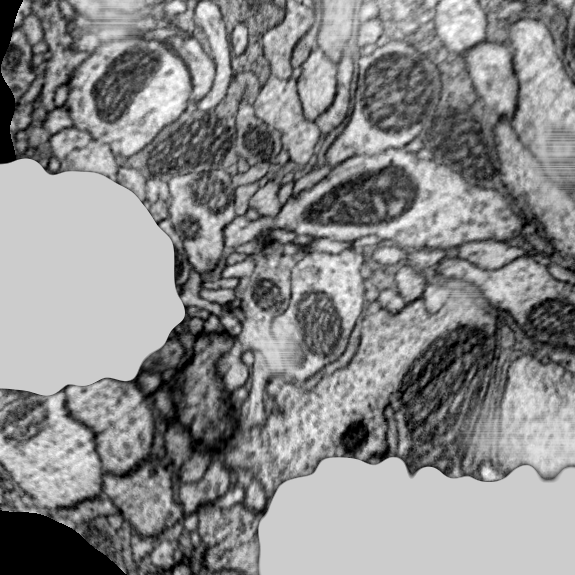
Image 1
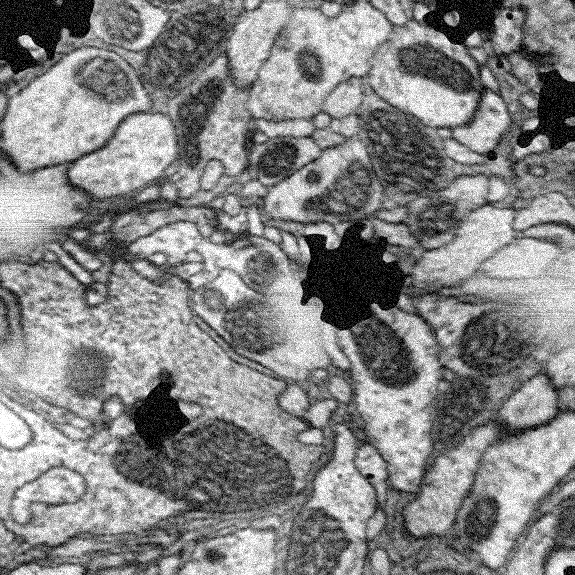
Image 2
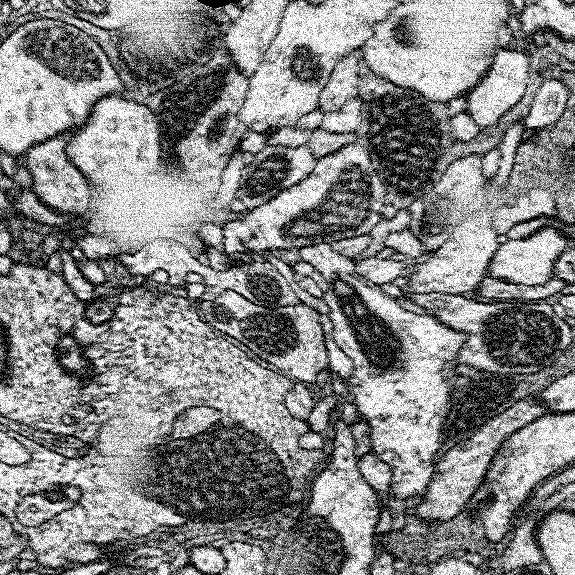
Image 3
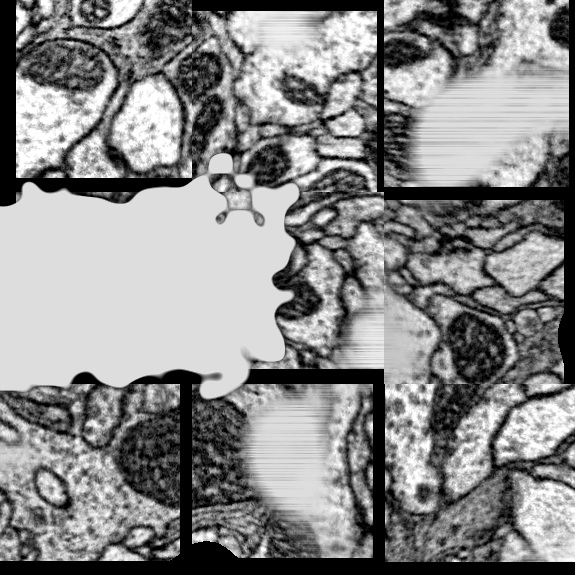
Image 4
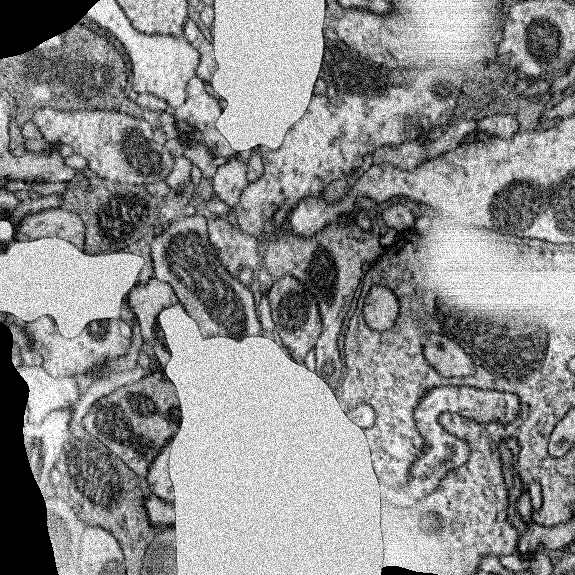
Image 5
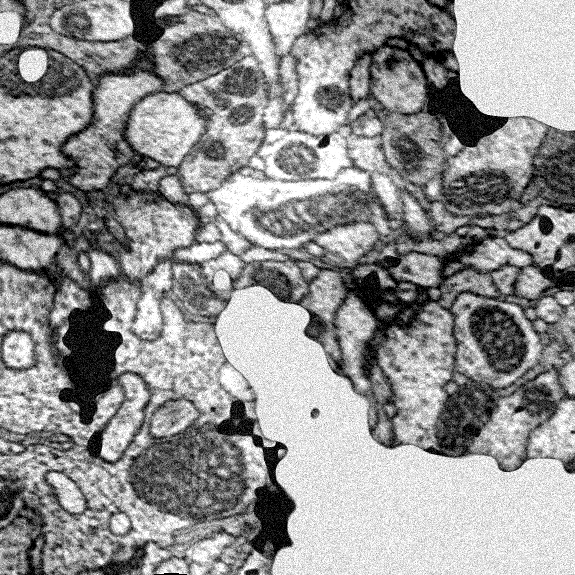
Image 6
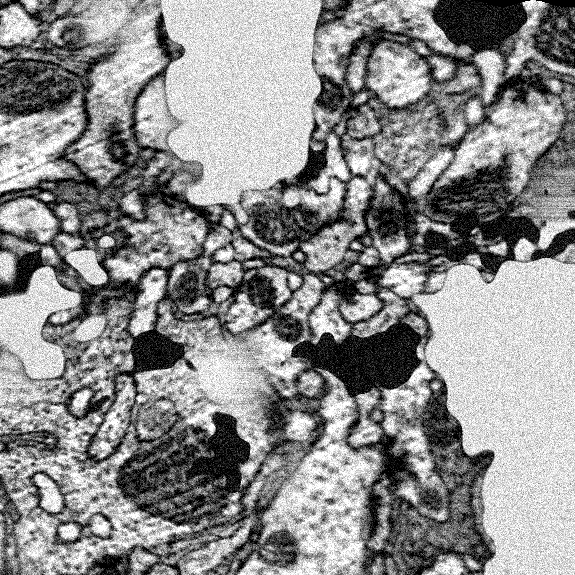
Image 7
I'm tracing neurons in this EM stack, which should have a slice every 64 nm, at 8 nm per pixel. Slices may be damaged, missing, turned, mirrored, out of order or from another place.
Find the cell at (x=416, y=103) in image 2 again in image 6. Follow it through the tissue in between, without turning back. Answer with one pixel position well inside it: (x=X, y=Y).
(x=395, y=79)

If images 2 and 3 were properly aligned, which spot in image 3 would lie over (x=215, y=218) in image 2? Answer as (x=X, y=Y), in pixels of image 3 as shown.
(x=200, y=240)

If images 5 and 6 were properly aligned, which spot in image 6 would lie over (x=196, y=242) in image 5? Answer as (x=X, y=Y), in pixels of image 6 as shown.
(x=364, y=214)

